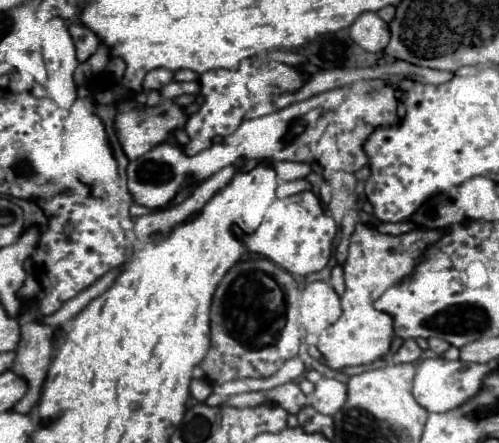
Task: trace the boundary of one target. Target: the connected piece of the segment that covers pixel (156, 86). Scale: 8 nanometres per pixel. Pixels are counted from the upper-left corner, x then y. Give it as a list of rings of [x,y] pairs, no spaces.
[[[164,68],[152,70],[152,72],[146,74],[142,86],[144,86],[144,90],[160,90],[168,82],[172,82],[172,78],[174,78],[174,72],[172,70],[164,70]]]

